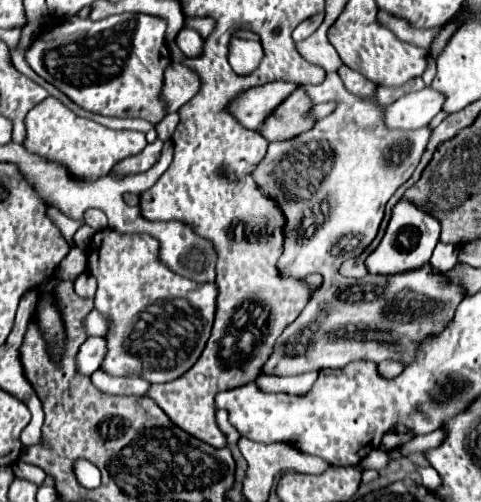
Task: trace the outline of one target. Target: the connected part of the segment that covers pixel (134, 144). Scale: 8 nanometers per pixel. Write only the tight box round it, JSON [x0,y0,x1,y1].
[26,98,146,180]

